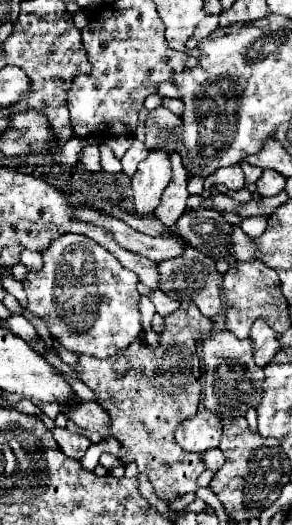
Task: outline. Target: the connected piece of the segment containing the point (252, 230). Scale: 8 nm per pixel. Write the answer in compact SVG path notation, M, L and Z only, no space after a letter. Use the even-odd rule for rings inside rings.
M247 217L241 221L241 229L245 231L245 235L253 239L265 233L265 227L267 227L267 217Z

